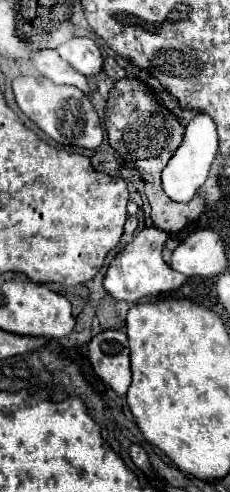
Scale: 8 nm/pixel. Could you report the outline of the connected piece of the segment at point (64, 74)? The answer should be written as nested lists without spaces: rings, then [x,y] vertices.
[[[40,50],[36,52],[32,64],[38,68],[38,72],[46,78],[50,78],[54,84],[70,84],[84,92],[92,92],[88,86],[88,78],[80,72],[76,72],[68,62],[64,62],[56,50]]]

